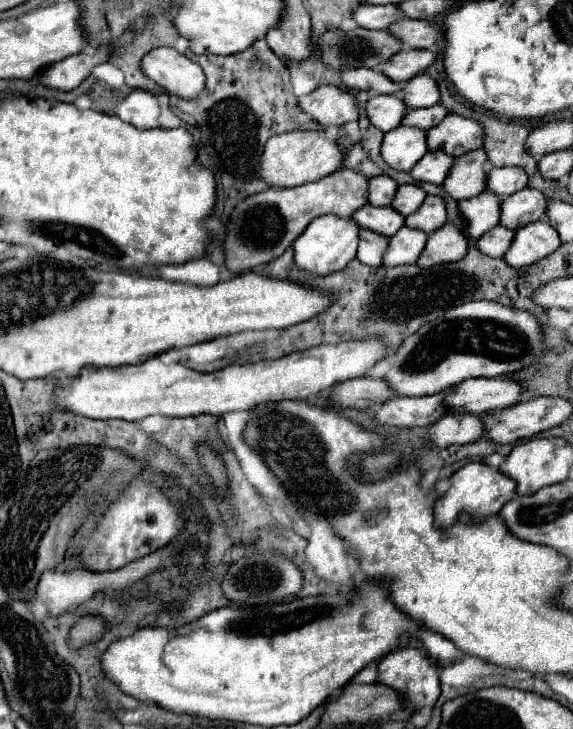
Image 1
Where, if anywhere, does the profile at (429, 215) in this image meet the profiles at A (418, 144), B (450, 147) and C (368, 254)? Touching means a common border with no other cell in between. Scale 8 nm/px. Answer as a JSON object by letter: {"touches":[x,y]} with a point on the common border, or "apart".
{"A":"apart","B":"apart","C":"apart"}

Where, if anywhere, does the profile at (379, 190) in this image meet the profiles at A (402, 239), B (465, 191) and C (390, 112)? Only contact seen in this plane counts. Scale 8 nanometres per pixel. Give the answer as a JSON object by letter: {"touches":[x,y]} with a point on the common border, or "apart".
{"A":"apart","B":"apart","C":"apart"}

